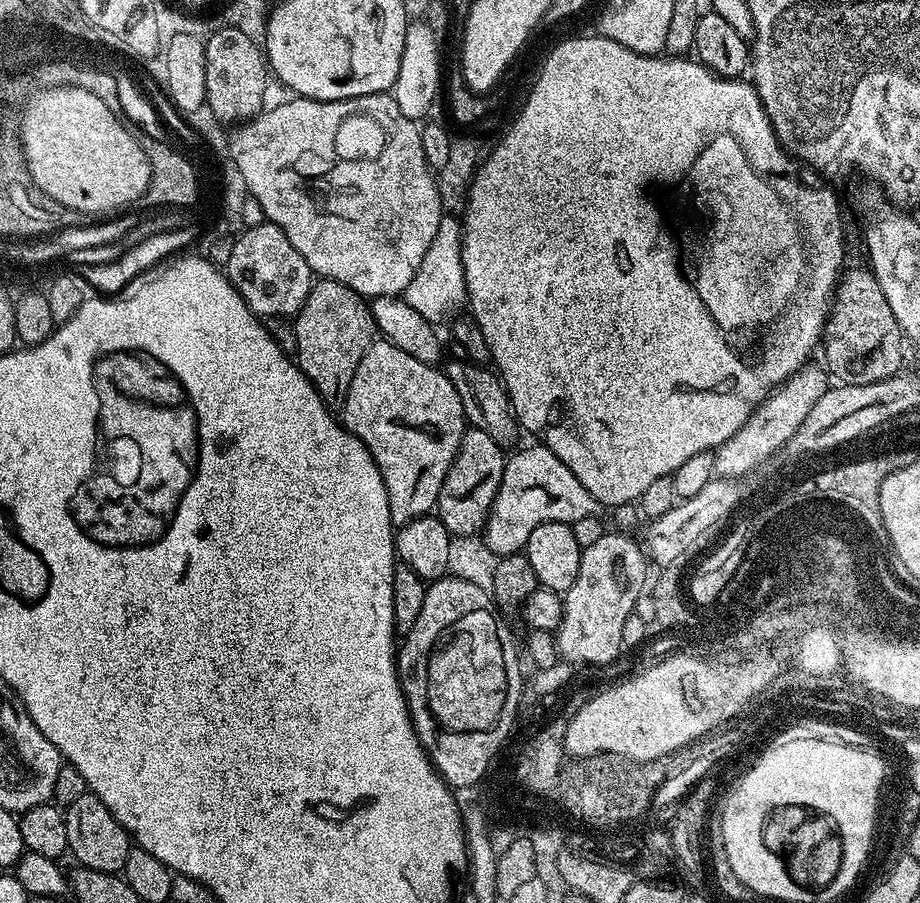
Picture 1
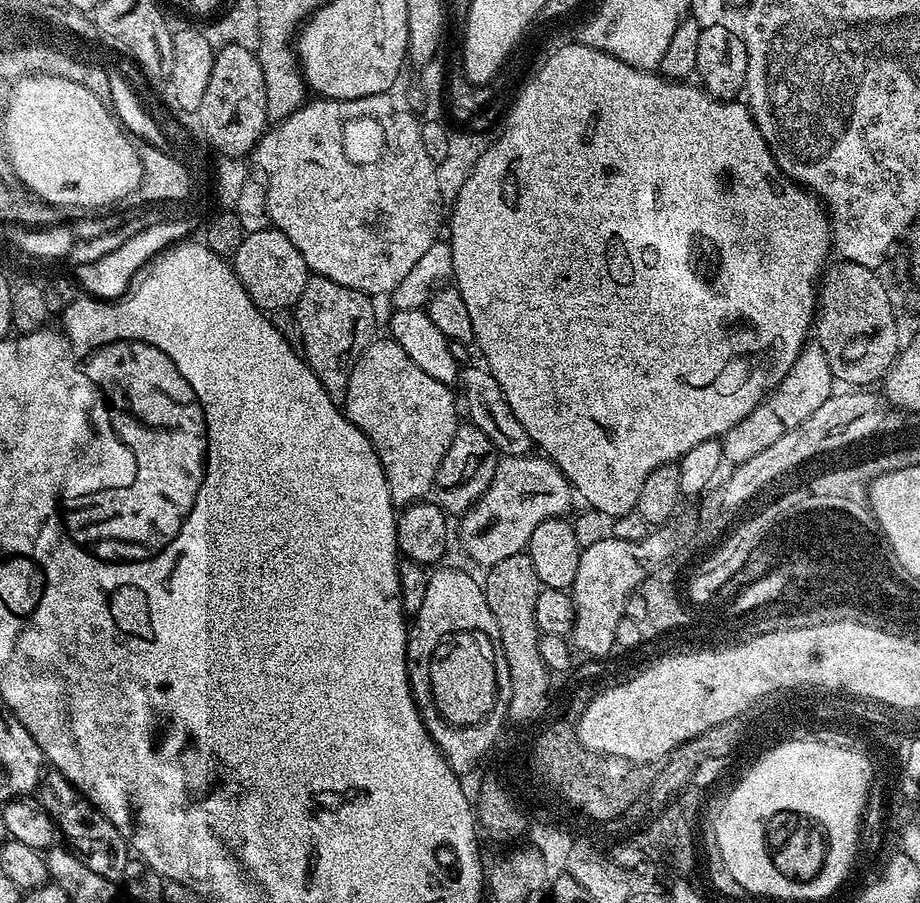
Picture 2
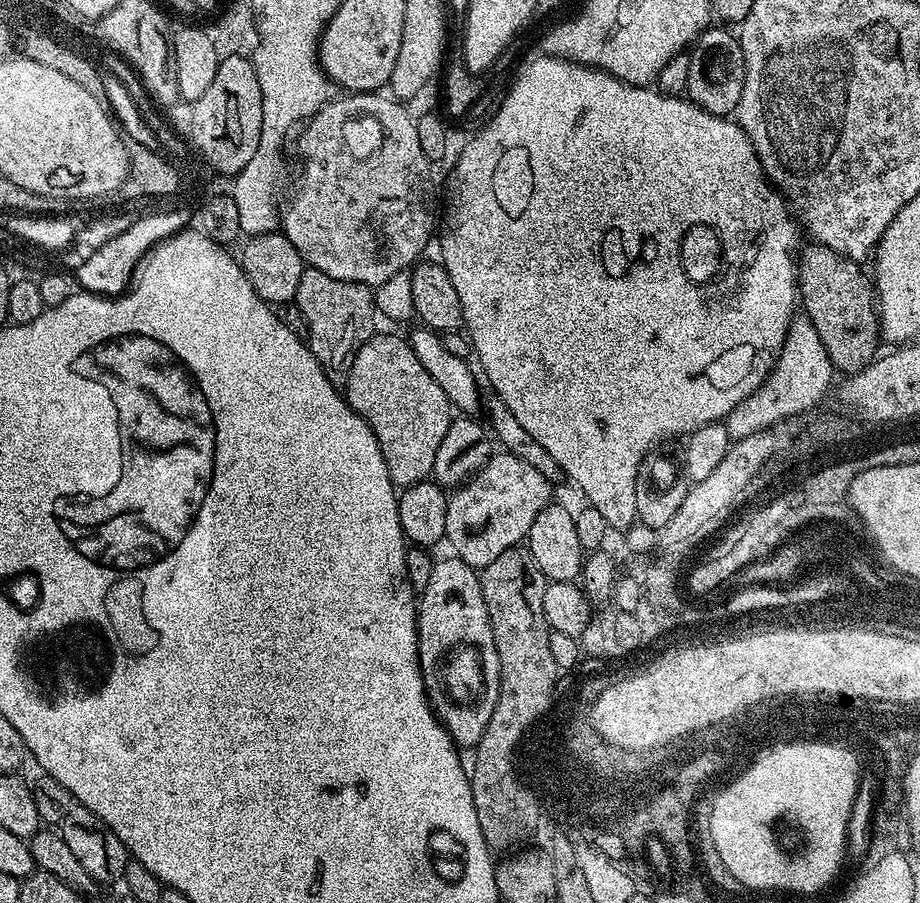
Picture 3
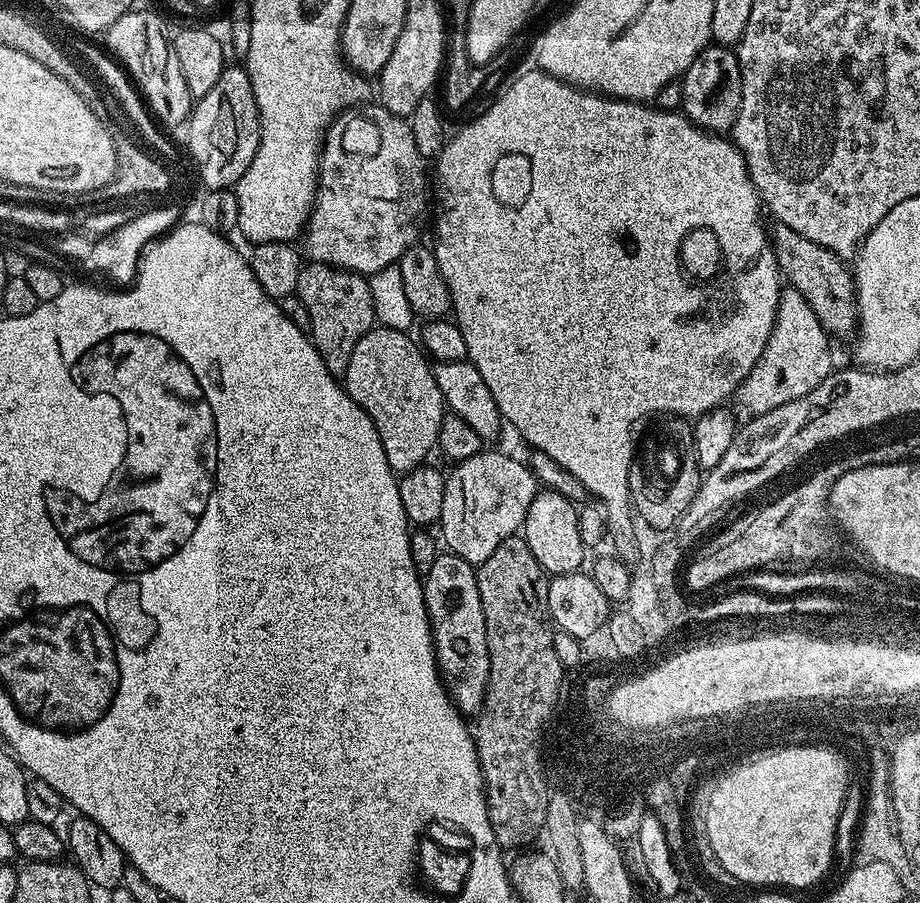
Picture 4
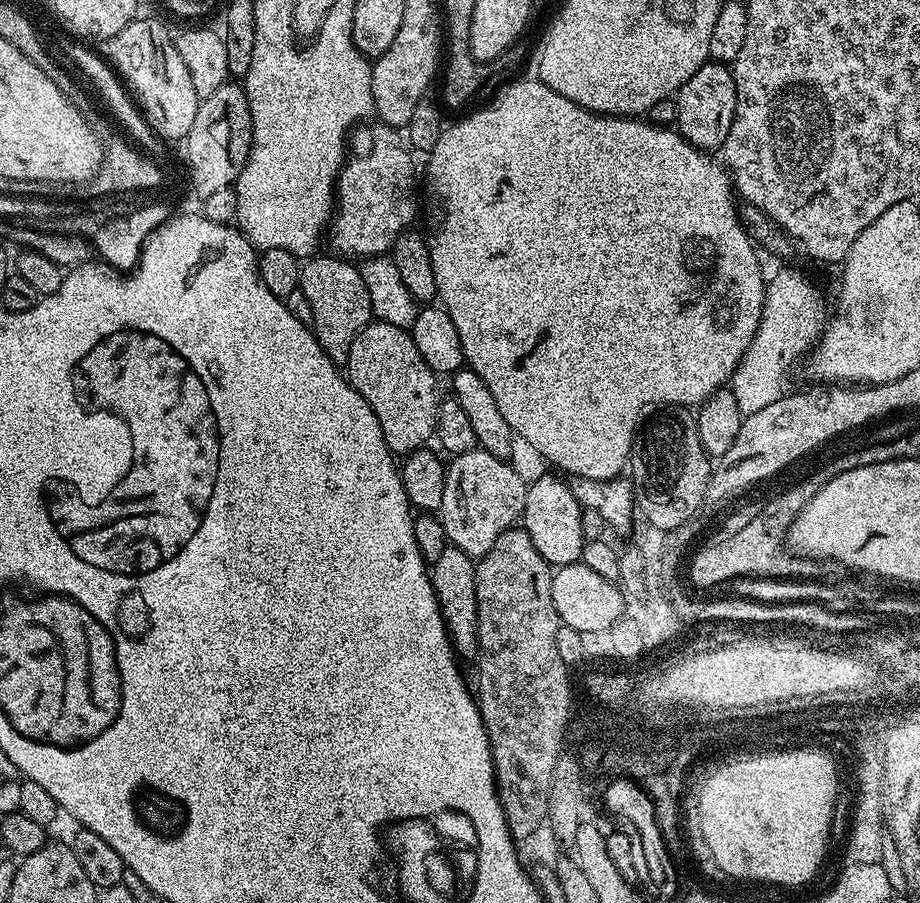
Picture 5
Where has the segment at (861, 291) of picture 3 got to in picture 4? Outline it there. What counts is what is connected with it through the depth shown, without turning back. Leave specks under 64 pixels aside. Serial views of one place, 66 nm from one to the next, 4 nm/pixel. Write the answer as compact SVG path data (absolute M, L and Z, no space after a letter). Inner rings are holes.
M779 222L774 226L770 230L770 239L781 277L806 298L829 335L853 333L858 324L858 313L855 277L851 269L844 266L845 261L841 257L826 250L825 247L818 246L817 243L810 242L804 235L792 230L790 226Z

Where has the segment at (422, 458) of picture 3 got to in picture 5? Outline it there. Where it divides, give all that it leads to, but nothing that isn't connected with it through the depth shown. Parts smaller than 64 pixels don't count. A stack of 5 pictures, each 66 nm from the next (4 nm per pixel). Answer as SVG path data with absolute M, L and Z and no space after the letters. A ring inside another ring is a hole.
M373 319L350 346L346 375L352 388L374 410L374 418L382 426L382 438L386 438L386 446L393 454L423 449L427 445L424 443L433 439L442 393L436 389L437 373L422 362L411 331Z

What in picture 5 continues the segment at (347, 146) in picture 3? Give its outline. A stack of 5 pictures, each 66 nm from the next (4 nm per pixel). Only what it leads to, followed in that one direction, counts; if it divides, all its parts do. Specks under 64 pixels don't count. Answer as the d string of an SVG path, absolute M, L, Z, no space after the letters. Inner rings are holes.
M379 122L365 123L351 133L350 151L340 170L340 177L336 180L336 206L330 221L332 244L337 248L333 249L341 257L371 258L391 253L398 237L413 227L412 219L416 216L416 168L412 165L413 153L402 140L400 145L396 136L399 136L397 129Z

